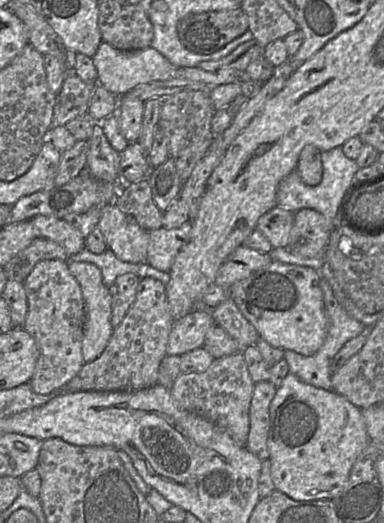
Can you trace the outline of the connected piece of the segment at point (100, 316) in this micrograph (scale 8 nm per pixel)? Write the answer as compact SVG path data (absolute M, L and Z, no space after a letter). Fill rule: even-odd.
M68 262L70 273L80 285L85 304L82 355L85 363L97 359L113 333L111 295L100 269L88 262Z

